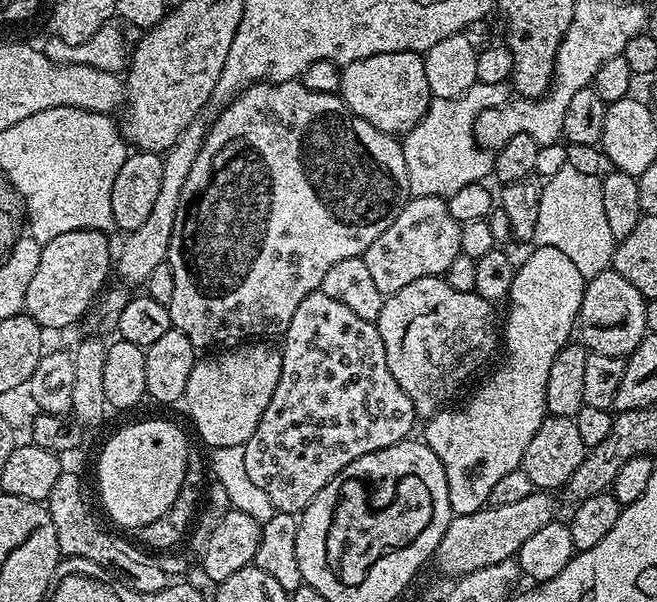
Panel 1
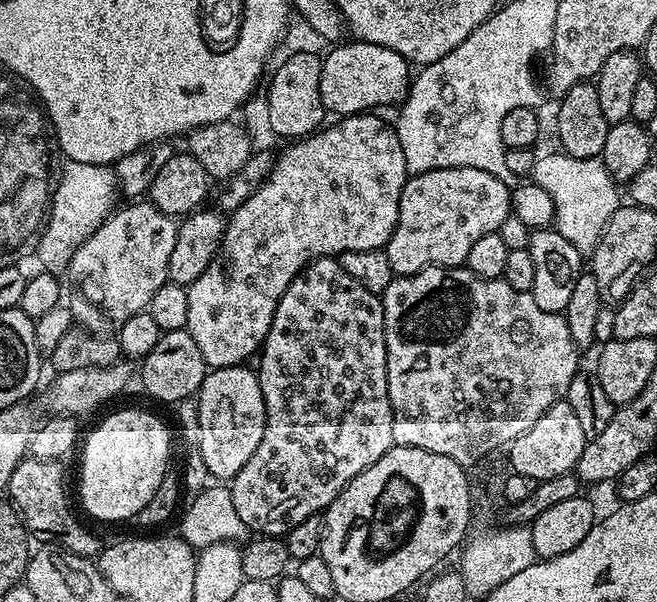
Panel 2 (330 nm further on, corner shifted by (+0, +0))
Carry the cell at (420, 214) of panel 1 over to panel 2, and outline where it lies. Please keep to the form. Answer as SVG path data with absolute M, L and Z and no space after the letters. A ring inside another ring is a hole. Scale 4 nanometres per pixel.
M443 168L409 175L398 206L398 222L386 245L393 273L396 276L413 276L424 268L461 267L467 261L474 242L478 242L482 234L499 232L502 222L506 222L511 211L511 191L505 184L498 182L494 174L486 174L486 170Z

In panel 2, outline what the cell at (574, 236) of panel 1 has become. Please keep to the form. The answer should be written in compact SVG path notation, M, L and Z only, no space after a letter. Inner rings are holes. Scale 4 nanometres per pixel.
M556 152L539 155L530 178L534 184L542 186L554 202L556 230L569 239L582 254L588 254L600 241L606 222L620 206L620 190L601 158L576 159L563 152Z

